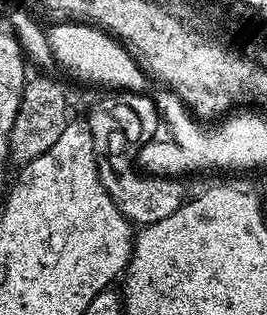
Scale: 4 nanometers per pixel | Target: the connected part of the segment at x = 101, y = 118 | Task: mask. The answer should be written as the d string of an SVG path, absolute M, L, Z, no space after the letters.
M118 94L108 95L111 95L108 99L99 99L92 105L91 116L86 116L85 119L93 137L95 161L101 177L101 185L105 185L109 197L113 197L113 205L117 205L117 209L121 209L125 218L139 227L148 227L151 223L162 221L164 217L177 213L177 209L182 207L185 202L183 187L179 184L178 178L144 173L137 169L132 160L131 164L119 152L119 131L125 138L135 139L143 127L143 119L129 104L122 103L115 96Z

